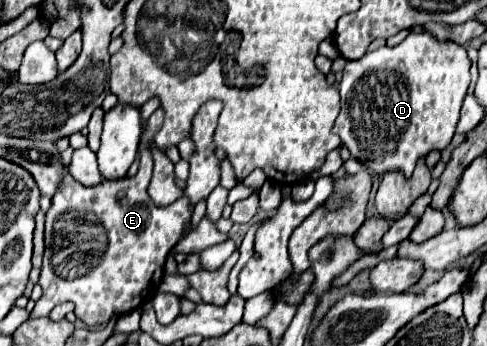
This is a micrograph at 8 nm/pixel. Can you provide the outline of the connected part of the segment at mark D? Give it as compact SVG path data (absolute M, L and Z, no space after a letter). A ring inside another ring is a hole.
M411 32L395 48L379 48L365 54L361 60L347 62L341 80L341 112L335 120L335 130L341 136L343 146L351 152L351 158L359 160L373 174L383 176L387 172L401 172L407 180L417 164L433 150L445 150L455 134L459 110L467 94L471 76L471 62L467 50L455 42L439 42L429 32Z

